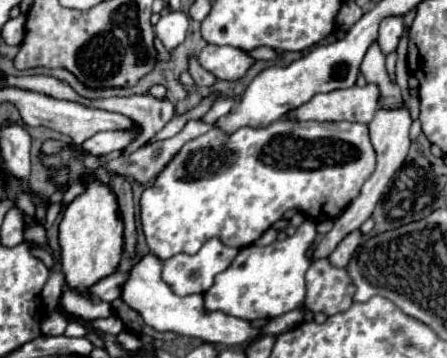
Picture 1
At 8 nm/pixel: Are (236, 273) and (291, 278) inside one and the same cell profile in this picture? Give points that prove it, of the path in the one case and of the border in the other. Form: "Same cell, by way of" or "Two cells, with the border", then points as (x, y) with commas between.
Same cell, by way of (290, 279)

